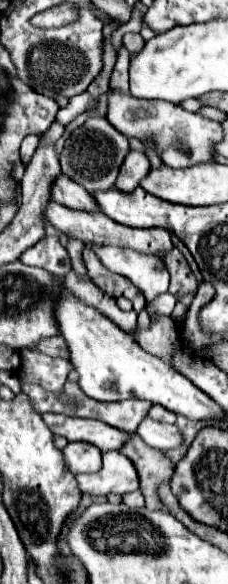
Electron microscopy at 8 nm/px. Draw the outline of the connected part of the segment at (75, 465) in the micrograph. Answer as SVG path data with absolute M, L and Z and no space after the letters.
M69 442L63 448L67 470L71 474L93 474L101 468L101 452L87 442Z

